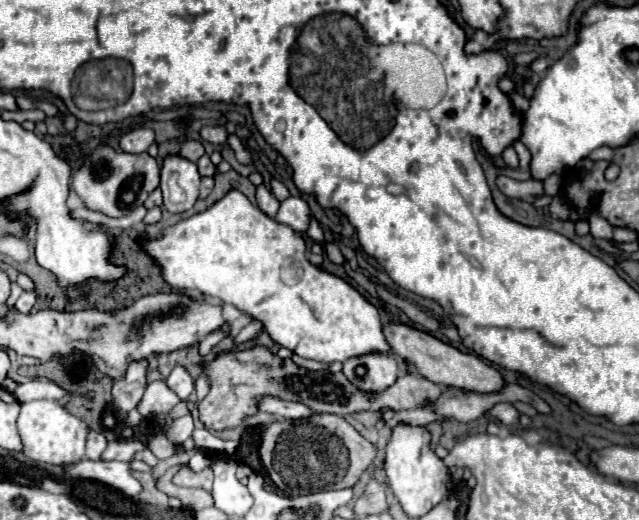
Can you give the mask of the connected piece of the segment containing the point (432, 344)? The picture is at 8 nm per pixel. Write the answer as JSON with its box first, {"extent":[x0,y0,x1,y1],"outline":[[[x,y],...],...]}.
{"extent":[384,324,506,394],"outline":[[[388,324],[384,330],[384,338],[390,344],[390,348],[394,350],[394,354],[398,354],[406,364],[414,366],[414,370],[420,376],[428,378],[430,382],[460,388],[466,392],[476,392],[476,394],[492,394],[492,392],[502,392],[506,388],[506,380],[502,378],[502,374],[498,370],[494,370],[492,366],[488,366],[486,362],[482,362],[478,356],[464,354],[464,352],[452,348],[450,344],[436,340],[434,336],[430,336],[426,332],[412,330],[404,324]]]}

